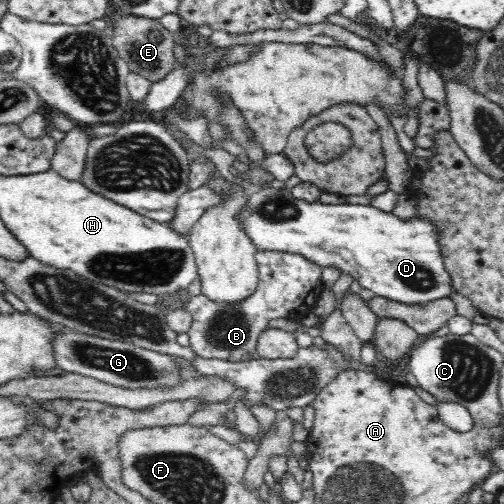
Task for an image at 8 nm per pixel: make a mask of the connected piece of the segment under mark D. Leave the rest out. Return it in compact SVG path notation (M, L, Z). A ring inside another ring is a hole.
M272 186L249 196L241 218L258 251L295 252L322 268L339 266L376 297L423 307L454 292L440 245L442 229L419 214L400 219L373 204L310 204L294 197L290 188Z

